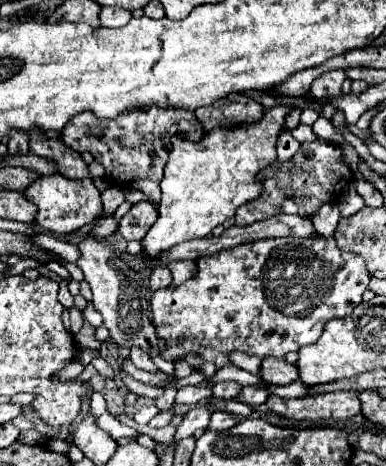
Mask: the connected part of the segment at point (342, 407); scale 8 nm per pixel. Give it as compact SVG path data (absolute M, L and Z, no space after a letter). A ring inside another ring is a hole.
M327 392L303 398L267 398L265 406L291 420L349 420L361 412L359 392Z

